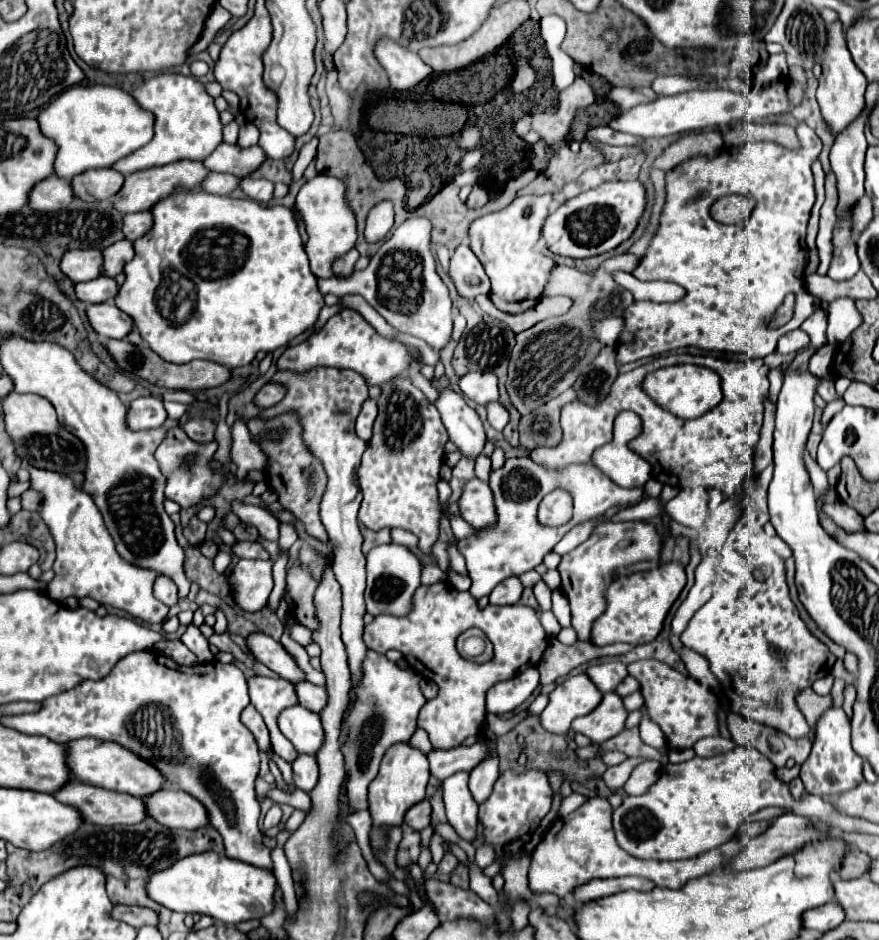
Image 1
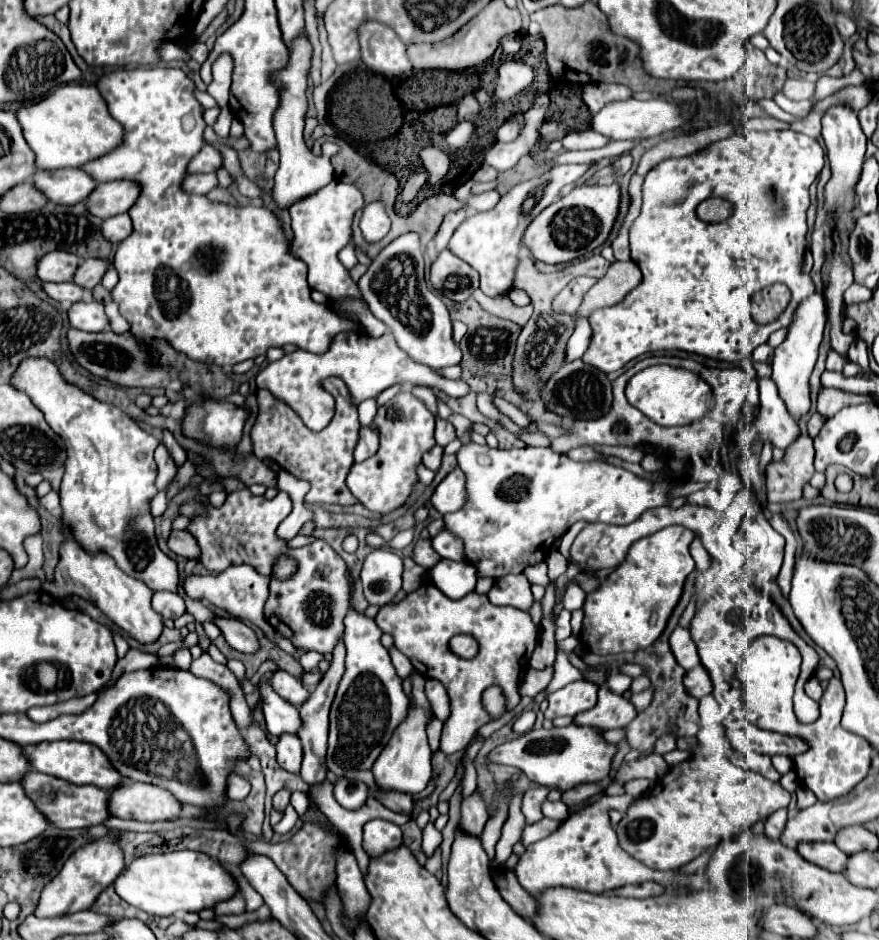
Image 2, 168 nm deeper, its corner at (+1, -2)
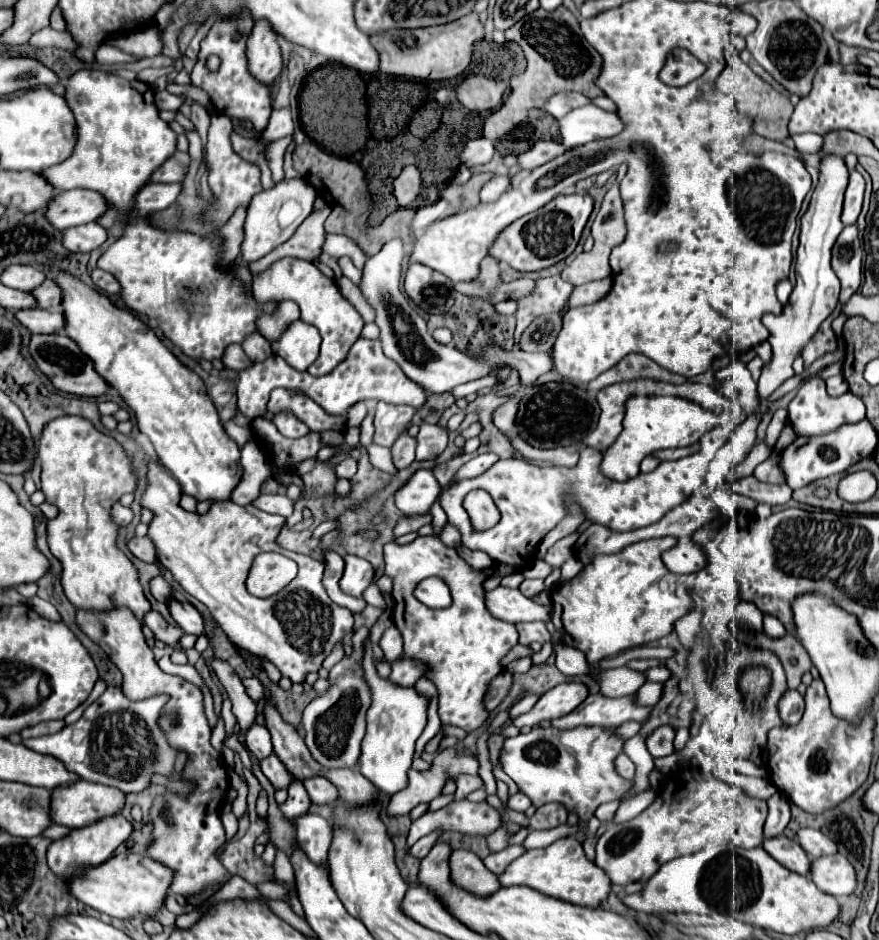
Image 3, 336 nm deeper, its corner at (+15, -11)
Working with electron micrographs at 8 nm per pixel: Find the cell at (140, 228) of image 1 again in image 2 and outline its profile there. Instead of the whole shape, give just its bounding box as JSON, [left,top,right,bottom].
[101,214,133,242]

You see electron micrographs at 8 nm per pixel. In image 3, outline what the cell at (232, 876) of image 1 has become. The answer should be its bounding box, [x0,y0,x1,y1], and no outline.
[69,853,175,919]

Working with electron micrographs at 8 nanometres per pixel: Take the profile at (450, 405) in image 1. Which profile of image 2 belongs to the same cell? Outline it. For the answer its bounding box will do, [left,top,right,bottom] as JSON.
[443,442,681,578]

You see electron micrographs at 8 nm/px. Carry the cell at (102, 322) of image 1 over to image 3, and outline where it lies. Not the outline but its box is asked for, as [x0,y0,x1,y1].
[17,309,67,333]

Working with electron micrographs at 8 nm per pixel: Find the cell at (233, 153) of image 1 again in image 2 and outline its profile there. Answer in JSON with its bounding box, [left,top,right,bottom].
[187,146,223,174]

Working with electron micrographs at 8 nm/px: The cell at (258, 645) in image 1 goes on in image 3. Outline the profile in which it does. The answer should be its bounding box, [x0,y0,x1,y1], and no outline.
[169,599,205,637]

